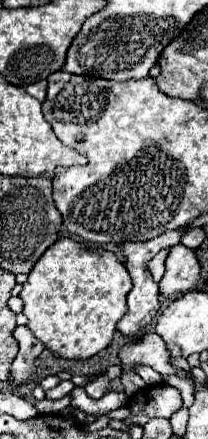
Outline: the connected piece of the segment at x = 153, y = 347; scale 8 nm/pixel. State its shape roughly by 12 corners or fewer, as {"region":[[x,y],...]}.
{"region":[[156,332],[120,346],[122,366],[146,364],[162,376],[186,374],[170,364]]}

